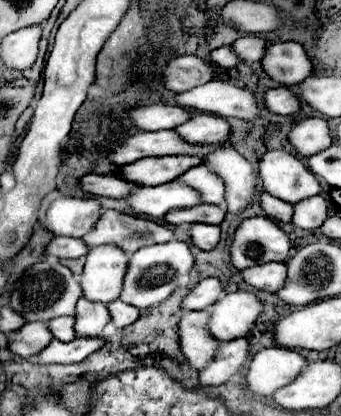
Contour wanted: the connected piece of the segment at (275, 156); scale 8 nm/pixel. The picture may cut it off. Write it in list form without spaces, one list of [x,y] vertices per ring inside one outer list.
[[[284,150],[264,154],[264,158],[260,158],[258,176],[268,194],[290,204],[320,194],[316,176],[296,156]]]

